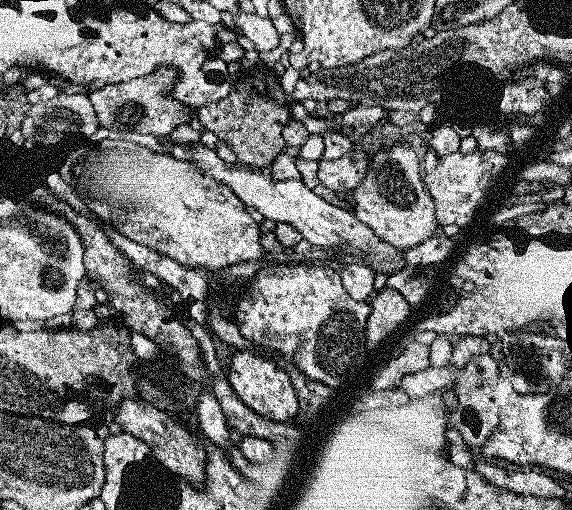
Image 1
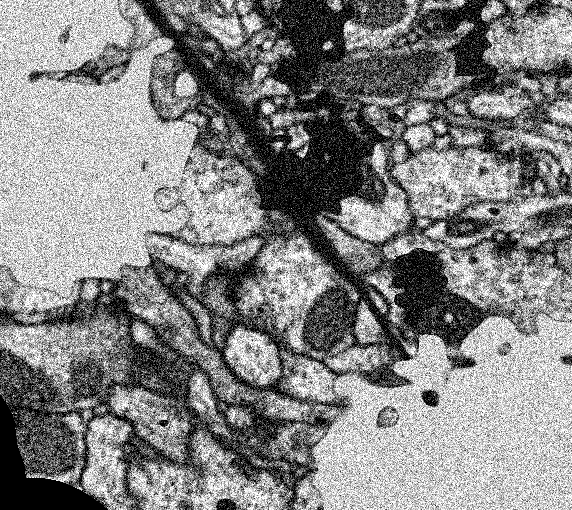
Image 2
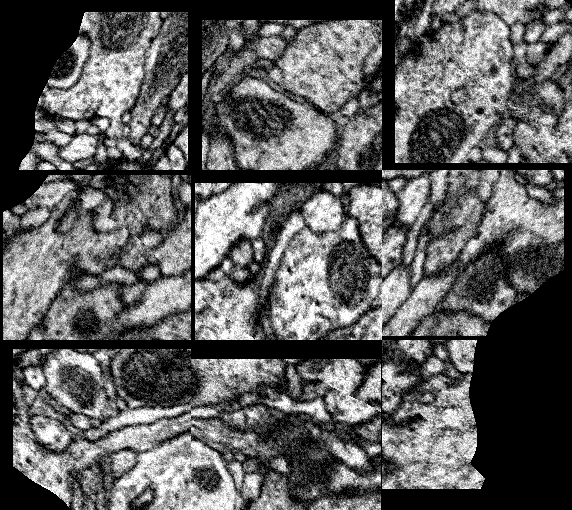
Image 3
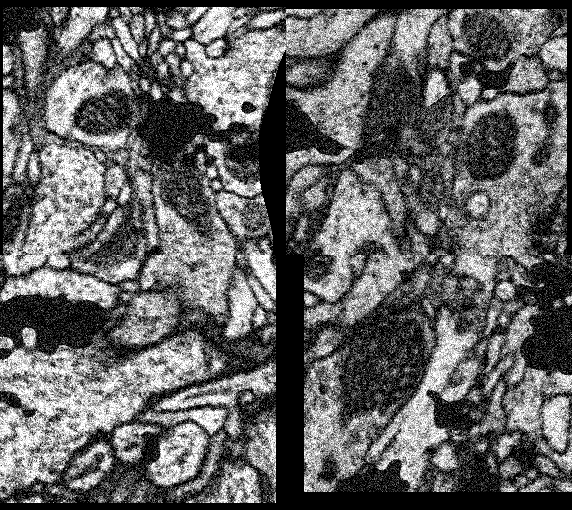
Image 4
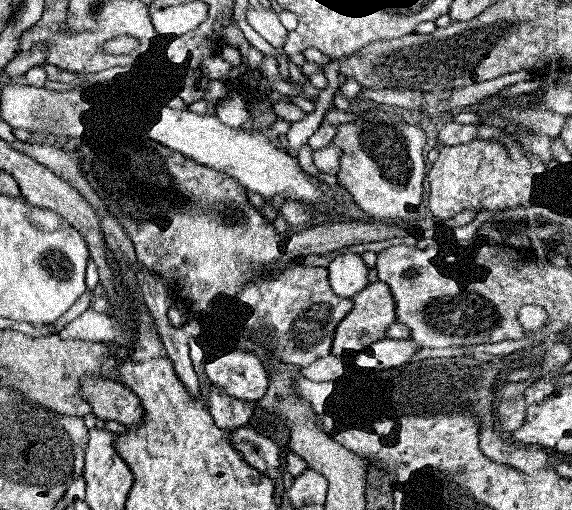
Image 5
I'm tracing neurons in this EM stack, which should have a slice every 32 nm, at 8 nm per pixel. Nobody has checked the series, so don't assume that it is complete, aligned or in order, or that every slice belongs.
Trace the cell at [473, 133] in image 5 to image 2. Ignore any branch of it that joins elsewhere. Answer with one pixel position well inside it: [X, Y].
[420, 137]

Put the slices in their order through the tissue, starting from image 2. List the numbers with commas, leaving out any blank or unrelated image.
2, 1, 3, 4, 5

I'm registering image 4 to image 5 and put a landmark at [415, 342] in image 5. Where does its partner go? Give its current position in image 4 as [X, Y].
[473, 102]

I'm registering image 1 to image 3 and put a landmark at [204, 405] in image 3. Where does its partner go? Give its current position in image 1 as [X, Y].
[123, 233]

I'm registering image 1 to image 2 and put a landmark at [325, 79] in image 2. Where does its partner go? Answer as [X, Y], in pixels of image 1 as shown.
[351, 87]

